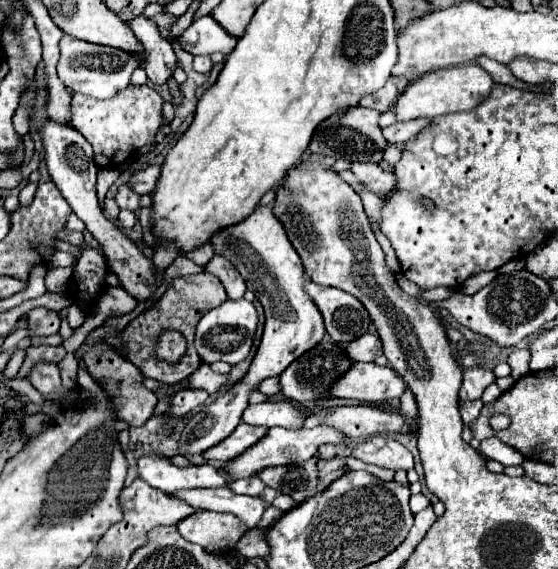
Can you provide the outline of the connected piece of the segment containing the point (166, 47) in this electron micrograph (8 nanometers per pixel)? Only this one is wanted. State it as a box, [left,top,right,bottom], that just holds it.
[127,16,177,84]

